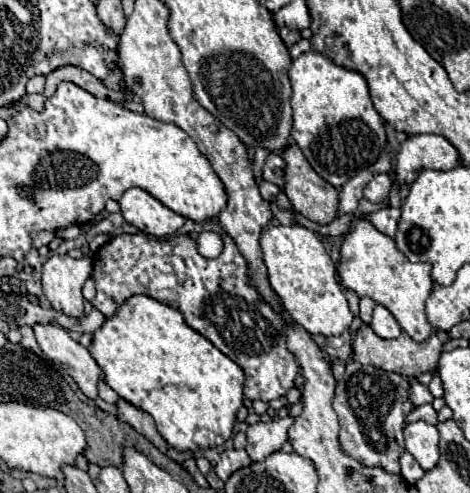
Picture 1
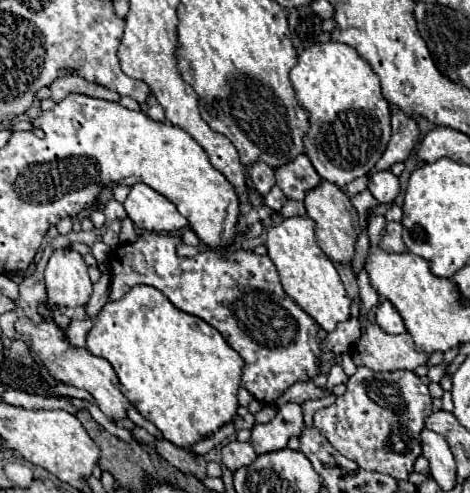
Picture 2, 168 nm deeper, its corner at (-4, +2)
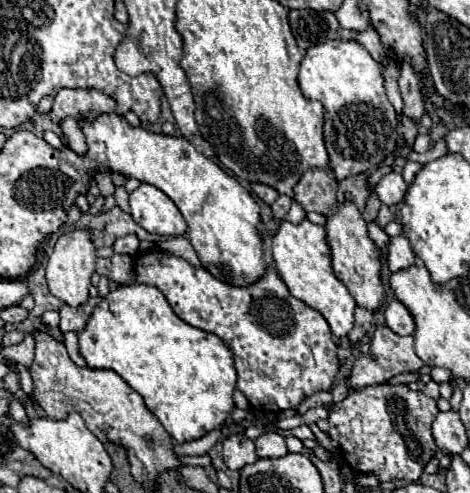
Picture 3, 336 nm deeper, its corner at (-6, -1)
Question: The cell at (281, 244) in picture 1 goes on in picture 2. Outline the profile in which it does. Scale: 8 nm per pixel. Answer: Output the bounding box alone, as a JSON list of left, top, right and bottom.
[267,217,351,333]

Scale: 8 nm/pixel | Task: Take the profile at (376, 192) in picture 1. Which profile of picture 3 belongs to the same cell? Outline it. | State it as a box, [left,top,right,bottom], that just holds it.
[375,172,407,206]

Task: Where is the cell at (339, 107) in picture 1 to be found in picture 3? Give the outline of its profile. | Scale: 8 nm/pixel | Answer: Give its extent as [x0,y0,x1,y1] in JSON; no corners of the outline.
[299,40,397,182]

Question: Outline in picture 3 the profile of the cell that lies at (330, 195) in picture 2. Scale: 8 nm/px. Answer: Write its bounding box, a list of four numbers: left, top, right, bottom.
[325,202,385,310]

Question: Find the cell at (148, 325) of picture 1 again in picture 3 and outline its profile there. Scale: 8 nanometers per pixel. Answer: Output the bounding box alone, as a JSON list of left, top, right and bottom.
[79,284,237,444]

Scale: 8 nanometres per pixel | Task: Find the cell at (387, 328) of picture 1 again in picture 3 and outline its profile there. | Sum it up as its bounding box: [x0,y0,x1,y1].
[385,300,415,336]

